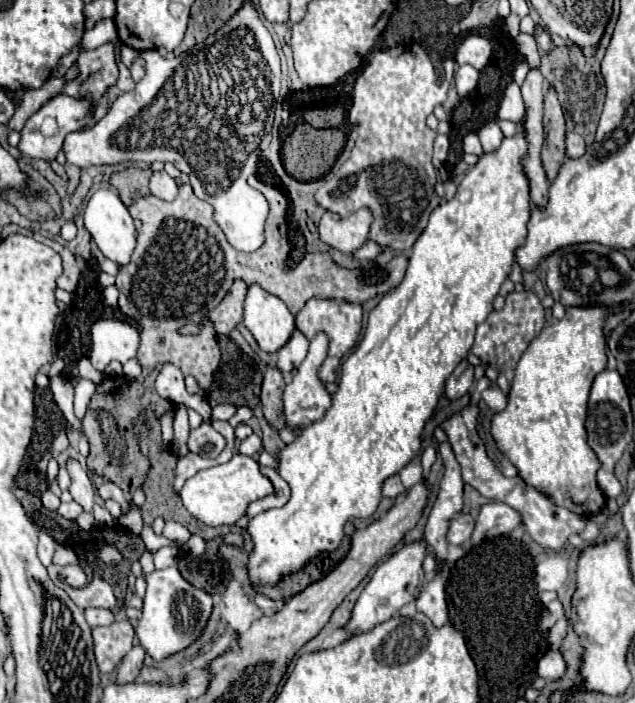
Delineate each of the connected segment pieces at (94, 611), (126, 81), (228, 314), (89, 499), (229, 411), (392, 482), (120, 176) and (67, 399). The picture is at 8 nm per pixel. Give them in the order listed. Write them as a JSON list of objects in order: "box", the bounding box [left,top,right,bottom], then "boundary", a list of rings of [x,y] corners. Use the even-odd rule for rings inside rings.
[{"box":[84,608,114,628],"boundary":[[[86,608],[84,610],[86,622],[90,624],[90,628],[94,626],[110,626],[114,622],[114,614],[106,608]]]},{"box":[116,44,134,92],"boundary":[[[120,44],[116,46],[116,58],[118,58],[118,66],[120,66],[120,78],[118,78],[118,88],[122,90],[122,92],[128,92],[128,90],[132,90],[134,88],[134,82],[132,82],[132,78],[130,78],[130,70],[120,62]]]},{"box":[210,280,248,334],"boundary":[[[236,280],[226,298],[210,312],[214,328],[218,334],[230,334],[244,318],[244,300],[248,286],[242,280]]]},{"box":[68,460,96,512],"boundary":[[[68,460],[68,472],[72,478],[70,484],[70,494],[72,498],[86,510],[92,512],[94,508],[94,498],[96,498],[96,488],[92,484],[92,480],[88,478],[86,470],[82,470],[82,466],[76,460]]]},{"box":[212,404,238,420],"boundary":[[[218,404],[214,410],[212,410],[212,418],[214,420],[230,420],[234,416],[238,408],[234,404]]]},{"box":[382,474,404,498],"boundary":[[[398,474],[390,476],[390,478],[382,484],[382,494],[384,494],[384,496],[398,498],[402,492],[404,492],[404,486],[402,486],[402,482],[400,482],[400,476],[398,476]]]},{"box":[110,168,150,206],"boundary":[[[126,168],[122,172],[116,172],[110,178],[110,186],[114,186],[118,190],[120,200],[126,206],[132,206],[132,202],[136,202],[138,198],[142,198],[144,194],[148,194],[148,178],[150,178],[150,170],[144,168]]]},{"box":[50,376,80,430],"boundary":[[[52,376],[50,378],[50,390],[52,390],[54,400],[60,406],[62,414],[66,416],[66,420],[72,424],[74,430],[80,430],[80,422],[74,418],[74,410],[72,410],[72,400],[74,400],[72,384],[68,384],[62,376]]]}]

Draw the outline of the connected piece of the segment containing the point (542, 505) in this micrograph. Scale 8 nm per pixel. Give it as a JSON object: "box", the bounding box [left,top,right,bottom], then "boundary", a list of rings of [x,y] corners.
{"box":[440,406,586,550],"boundary":[[[466,406],[460,412],[448,416],[440,428],[448,434],[448,442],[454,450],[454,456],[462,468],[462,480],[466,484],[470,484],[472,488],[476,488],[482,496],[494,500],[494,502],[504,502],[512,508],[516,508],[522,514],[522,522],[526,532],[530,534],[530,538],[534,542],[538,542],[544,548],[550,550],[560,550],[564,546],[564,542],[568,540],[570,534],[578,534],[584,530],[586,520],[584,516],[578,516],[574,512],[570,512],[568,508],[556,506],[554,502],[550,502],[550,498],[546,498],[542,492],[538,492],[534,486],[526,484],[522,478],[506,478],[500,468],[496,466],[494,460],[488,458],[486,454],[486,446],[482,442],[482,438],[478,436],[476,430],[476,418],[478,418],[480,408],[478,406]]]}

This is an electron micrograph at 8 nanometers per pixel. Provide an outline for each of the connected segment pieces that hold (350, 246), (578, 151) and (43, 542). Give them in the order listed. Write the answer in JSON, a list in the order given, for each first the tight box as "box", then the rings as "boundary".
[{"box":[318,210,372,254],"boundary":[[[368,210],[354,212],[348,218],[340,218],[332,212],[326,212],[318,226],[320,240],[334,250],[350,254],[368,240],[370,222],[372,214]]]},{"box":[566,132,586,158],"boundary":[[[568,132],[566,134],[566,154],[568,158],[580,158],[586,154],[586,144],[584,144],[584,138],[574,134],[574,132]]]},{"box":[38,532,56,566],"boundary":[[[40,532],[40,542],[38,542],[38,558],[40,558],[40,562],[42,562],[44,566],[50,566],[50,564],[52,564],[54,546],[56,546],[56,542],[54,542],[48,534]]]}]

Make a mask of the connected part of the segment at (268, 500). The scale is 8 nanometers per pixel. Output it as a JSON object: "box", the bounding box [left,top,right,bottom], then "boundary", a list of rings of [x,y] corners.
{"box":[248,466,290,516],"boundary":[[[262,466],[262,472],[272,480],[276,492],[274,492],[272,496],[266,496],[266,498],[262,498],[262,500],[252,502],[252,504],[248,506],[248,516],[256,516],[256,514],[260,514],[260,512],[264,512],[264,510],[270,510],[270,508],[280,508],[280,506],[284,506],[284,504],[290,500],[290,488],[288,488],[286,480],[284,480],[274,468],[264,468],[264,466]]]}

